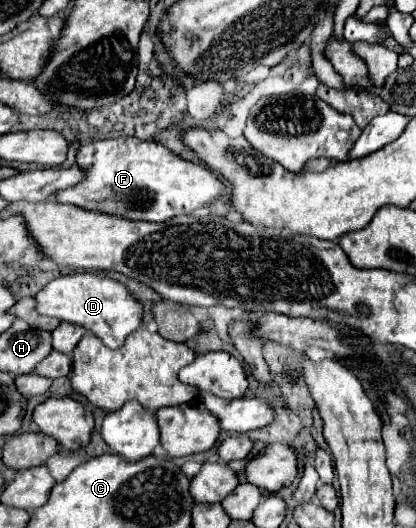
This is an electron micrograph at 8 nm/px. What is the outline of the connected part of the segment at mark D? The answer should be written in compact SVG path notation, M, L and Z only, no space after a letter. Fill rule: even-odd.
M70 274L48 282L36 294L36 312L40 316L58 318L60 322L82 326L86 332L100 338L108 348L120 348L124 338L140 326L142 306L128 294L128 290L106 276Z

